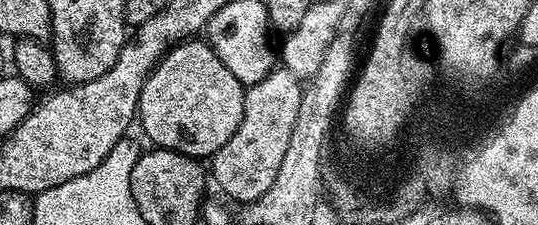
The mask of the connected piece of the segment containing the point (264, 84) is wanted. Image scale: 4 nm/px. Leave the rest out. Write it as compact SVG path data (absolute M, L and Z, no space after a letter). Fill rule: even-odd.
M275 68L259 84L248 87L245 91L245 115L231 140L219 148L211 159L211 178L217 181L217 186L226 194L226 199L234 198L240 204L248 204L259 200L271 184L275 184L275 176L279 176L279 168L283 164L283 156L287 156L287 144L291 141L291 132L295 132L295 120L299 117L299 104L303 93L302 79L290 70Z

